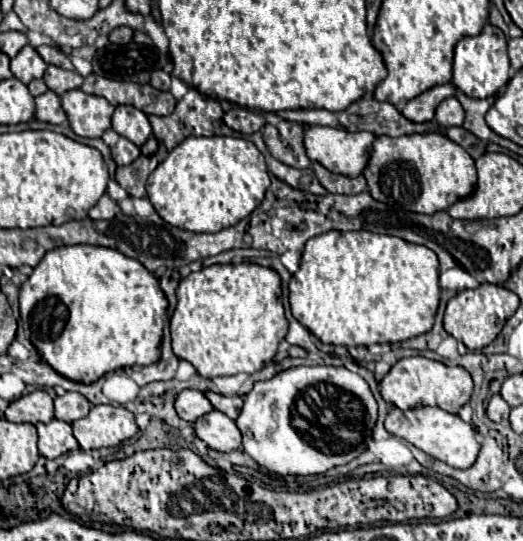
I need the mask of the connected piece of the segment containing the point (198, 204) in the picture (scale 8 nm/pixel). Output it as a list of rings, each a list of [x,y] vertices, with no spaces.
[[[190,136],[148,176],[146,192],[156,212],[172,226],[190,232],[220,232],[250,216],[270,186],[264,156],[244,138]]]

